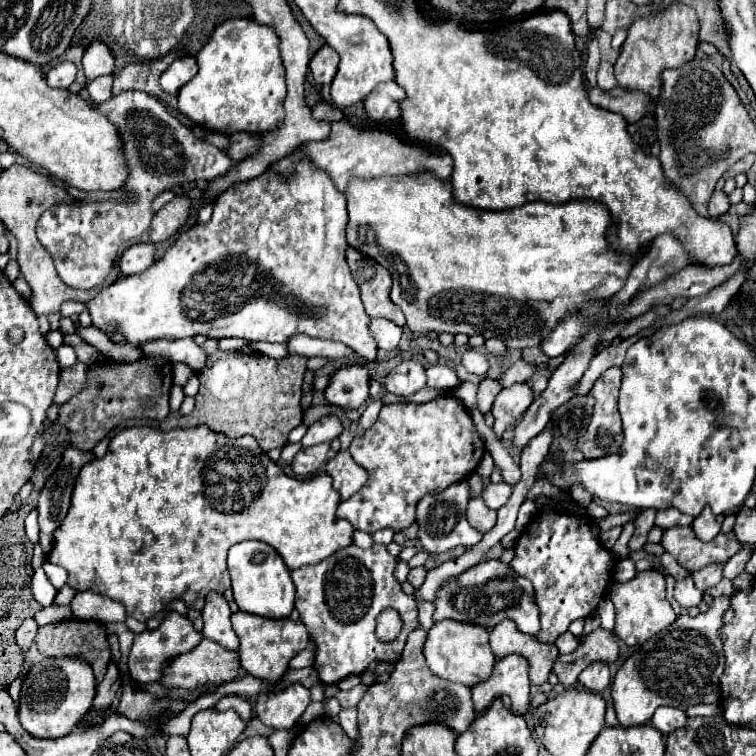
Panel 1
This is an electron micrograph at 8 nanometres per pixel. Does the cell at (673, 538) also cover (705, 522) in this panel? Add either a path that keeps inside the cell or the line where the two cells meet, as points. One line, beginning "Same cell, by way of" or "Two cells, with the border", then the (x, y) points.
Two cells, with the border (691, 526), (694, 530), (694, 533), (696, 534), (696, 537), (698, 537), (700, 541), (710, 542), (712, 541), (712, 539), (715, 539), (721, 533)

